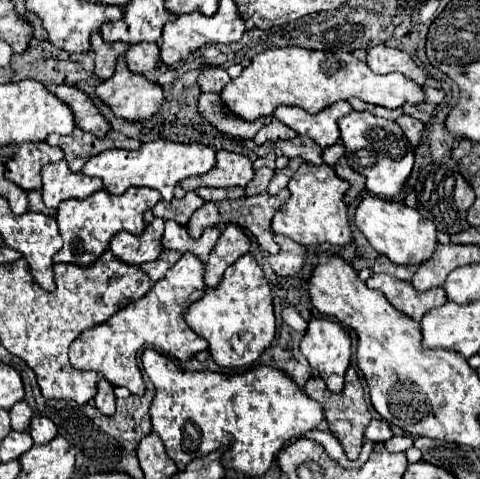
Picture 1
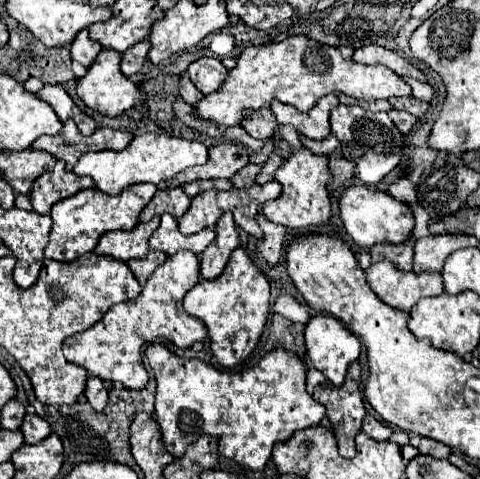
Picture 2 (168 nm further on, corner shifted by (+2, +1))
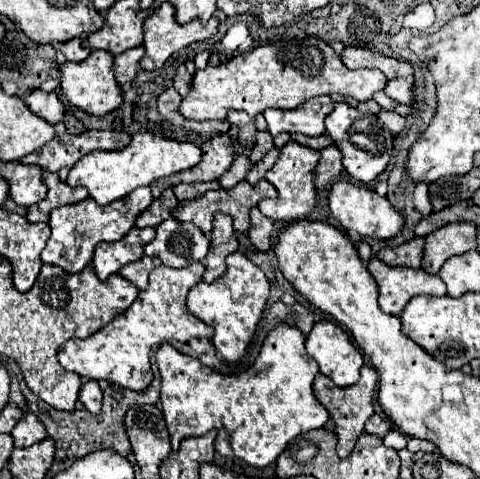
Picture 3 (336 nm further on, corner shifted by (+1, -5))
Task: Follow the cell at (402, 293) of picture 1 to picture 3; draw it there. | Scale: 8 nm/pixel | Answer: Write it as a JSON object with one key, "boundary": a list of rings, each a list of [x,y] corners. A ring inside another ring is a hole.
{"boundary":[[[372,257],[368,261],[368,271],[378,283],[380,309],[390,315],[400,315],[414,295],[446,295],[444,281],[438,275],[428,275],[424,269],[390,267]]]}

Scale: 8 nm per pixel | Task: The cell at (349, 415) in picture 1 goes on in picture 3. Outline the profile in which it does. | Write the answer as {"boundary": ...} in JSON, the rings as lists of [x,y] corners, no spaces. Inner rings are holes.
{"boundary":[[[364,365],[360,369],[360,379],[352,387],[336,387],[328,377],[324,377],[320,373],[314,379],[314,395],[316,395],[316,399],[328,409],[330,417],[336,423],[336,435],[338,435],[336,453],[342,459],[346,459],[352,453],[358,437],[364,433],[364,423],[374,413],[374,391],[376,391],[376,383],[378,383],[378,373],[372,367],[368,367],[368,365]]]}

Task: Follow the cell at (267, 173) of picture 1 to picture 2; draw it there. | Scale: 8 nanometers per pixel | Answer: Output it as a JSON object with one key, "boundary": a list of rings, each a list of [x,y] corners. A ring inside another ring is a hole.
{"boundary":[[[249,163],[247,167],[243,167],[243,169],[231,179],[231,183],[233,183],[237,189],[247,189],[247,187],[255,185],[255,179],[257,179],[257,175],[259,175],[259,169],[261,169],[261,165]]]}

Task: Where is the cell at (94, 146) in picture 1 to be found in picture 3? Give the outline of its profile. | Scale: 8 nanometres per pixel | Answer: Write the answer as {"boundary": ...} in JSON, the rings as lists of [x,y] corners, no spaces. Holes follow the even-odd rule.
{"boundary":[[[56,123],[54,129],[56,135],[48,145],[22,157],[20,161],[30,165],[34,163],[42,167],[42,171],[60,175],[60,179],[66,179],[66,173],[72,169],[72,165],[86,153],[96,149],[124,149],[130,143],[130,135],[120,131],[82,131],[80,135],[68,135],[64,123]]]}

